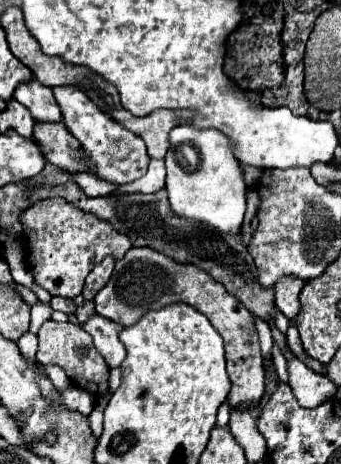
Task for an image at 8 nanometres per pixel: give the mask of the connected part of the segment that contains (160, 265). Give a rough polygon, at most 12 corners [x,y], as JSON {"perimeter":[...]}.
{"perimeter":[[132,247],[94,297],[128,327],[188,303],[226,347],[228,405],[264,395],[250,311],[196,265]]}

